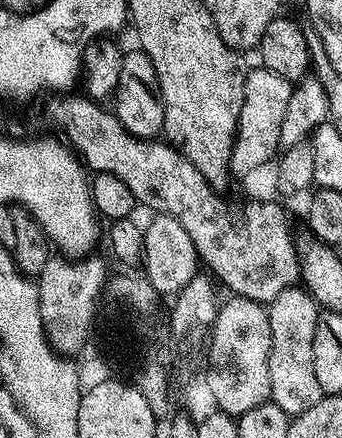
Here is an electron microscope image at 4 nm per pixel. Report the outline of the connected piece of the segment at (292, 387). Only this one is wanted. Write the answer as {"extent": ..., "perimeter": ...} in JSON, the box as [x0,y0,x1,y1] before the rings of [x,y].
{"extent":[268,285,324,417],"perimeter":[[[295,285],[284,289],[268,305],[272,329],[272,349],[268,361],[268,377],[272,377],[270,398],[291,417],[304,413],[324,396],[316,381],[312,345],[320,308],[309,291]]]}

